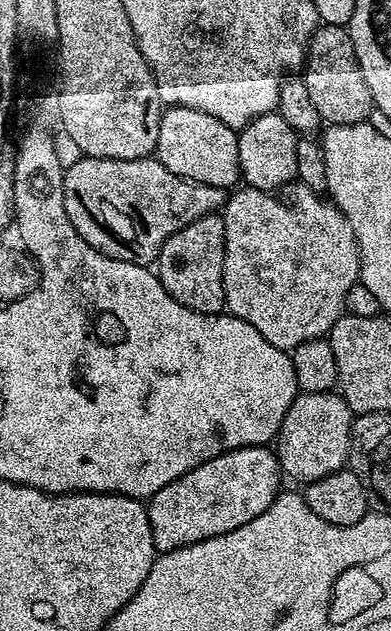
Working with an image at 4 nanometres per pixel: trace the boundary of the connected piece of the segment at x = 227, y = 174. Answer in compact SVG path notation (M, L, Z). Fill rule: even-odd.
M171 106L163 109L160 120L160 140L156 157L168 168L168 172L176 172L176 176L187 178L200 184L212 184L223 188L234 188L239 185L238 169L238 134L228 124L220 124L216 116L208 116L208 112L196 112L196 108Z

